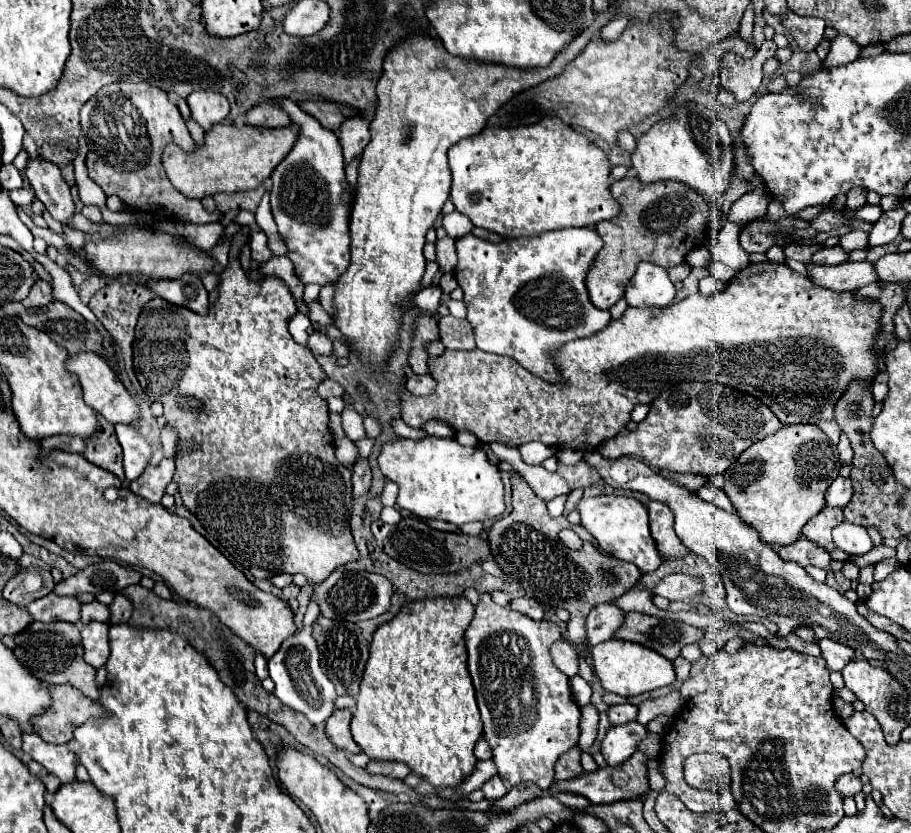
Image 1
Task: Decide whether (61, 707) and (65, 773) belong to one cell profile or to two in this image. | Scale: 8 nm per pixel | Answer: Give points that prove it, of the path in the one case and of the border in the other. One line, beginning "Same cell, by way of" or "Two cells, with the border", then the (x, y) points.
Two cells, with the border (31, 729), (36, 734), (39, 734), (40, 738), (42, 738), (42, 740), (45, 740), (46, 742), (51, 742), (52, 744), (67, 744)

